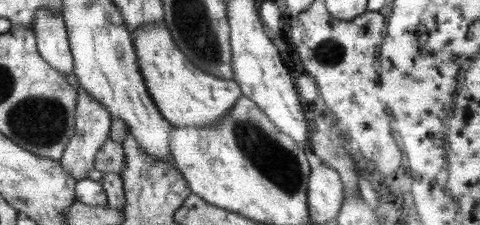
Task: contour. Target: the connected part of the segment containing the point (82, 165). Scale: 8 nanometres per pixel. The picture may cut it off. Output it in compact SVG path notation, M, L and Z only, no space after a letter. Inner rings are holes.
M84 87L77 88L76 138L59 159L77 181L86 179L86 173L94 169L96 151L110 137L111 115Z

